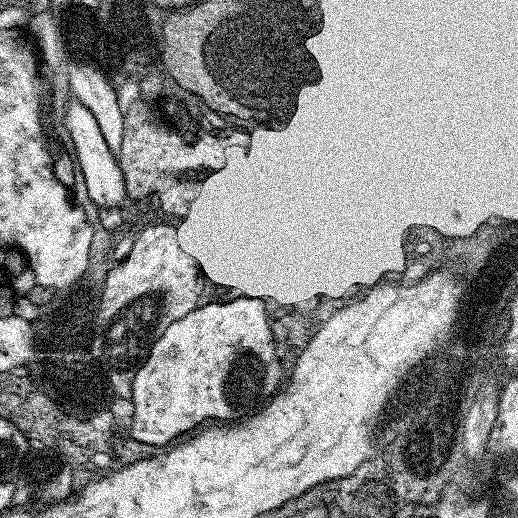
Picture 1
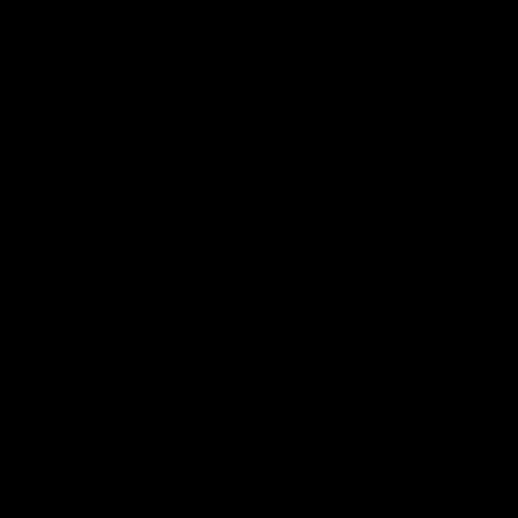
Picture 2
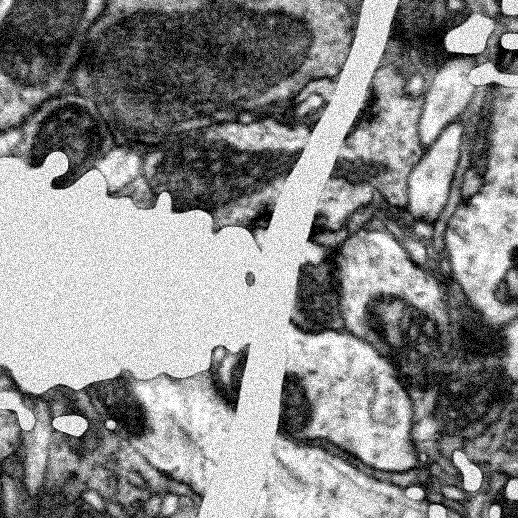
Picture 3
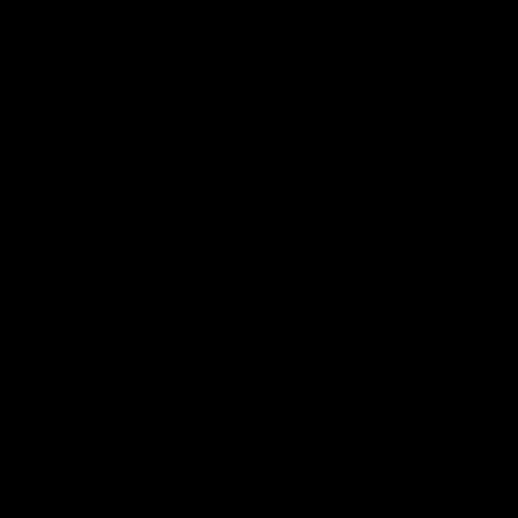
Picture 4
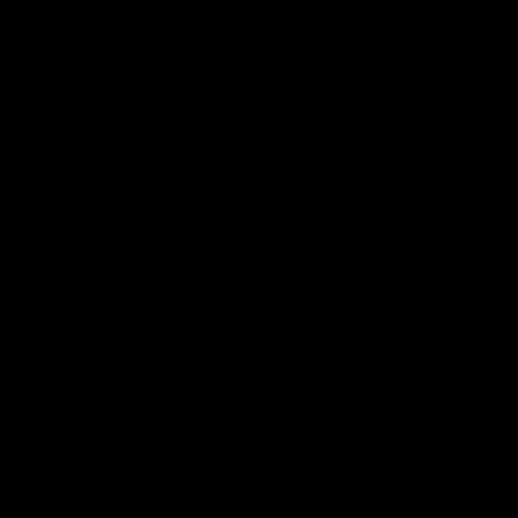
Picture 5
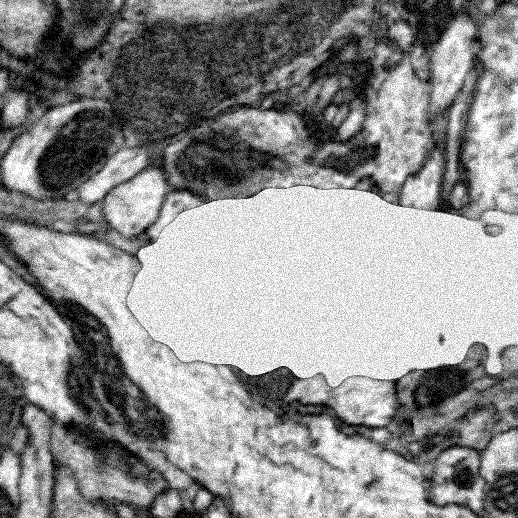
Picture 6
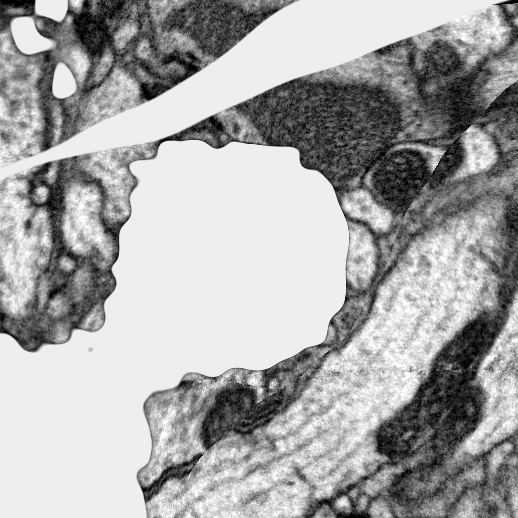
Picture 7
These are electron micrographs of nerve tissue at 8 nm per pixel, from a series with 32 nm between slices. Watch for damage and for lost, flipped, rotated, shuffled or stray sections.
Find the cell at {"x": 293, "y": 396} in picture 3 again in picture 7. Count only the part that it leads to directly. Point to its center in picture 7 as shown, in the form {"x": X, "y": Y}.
{"x": 199, "y": 399}

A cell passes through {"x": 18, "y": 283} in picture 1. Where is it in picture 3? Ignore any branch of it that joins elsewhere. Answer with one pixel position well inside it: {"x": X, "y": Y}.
{"x": 516, "y": 281}

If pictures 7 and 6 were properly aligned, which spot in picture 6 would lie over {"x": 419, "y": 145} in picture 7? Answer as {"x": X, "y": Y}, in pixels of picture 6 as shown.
{"x": 80, "y": 101}

